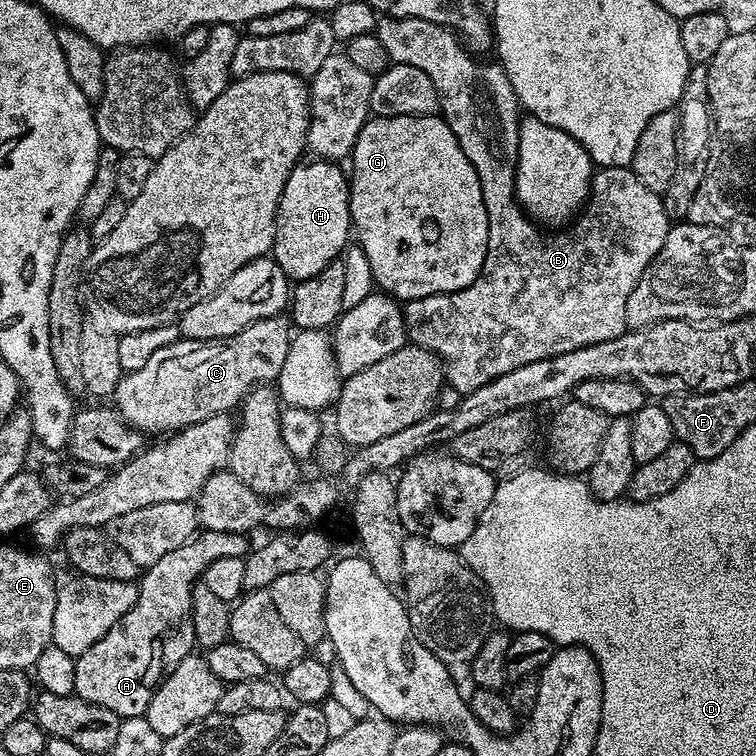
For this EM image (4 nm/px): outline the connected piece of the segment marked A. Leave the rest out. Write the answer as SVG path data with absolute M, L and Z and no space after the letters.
M200 530L178 550L170 550L158 562L147 565L138 581L138 602L90 650L76 657L75 695L106 706L121 718L145 715L161 680L197 647L194 622L186 614L192 607L192 585L203 577L214 558L247 557L248 539L243 532Z

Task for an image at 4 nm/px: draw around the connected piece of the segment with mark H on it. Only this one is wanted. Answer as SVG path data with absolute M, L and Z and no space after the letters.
M309 159L297 164L296 169L286 178L286 186L282 190L282 198L276 211L276 240L272 243L271 255L276 265L284 271L289 281L299 282L306 278L314 278L318 270L326 267L330 261L337 259L345 251L353 231L352 215L348 209L350 180L339 163L327 160Z

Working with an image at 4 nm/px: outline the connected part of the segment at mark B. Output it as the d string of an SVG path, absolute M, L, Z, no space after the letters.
M381 15L377 19L374 34L382 42L382 46L386 46L386 54L389 61L397 64L418 66L418 70L422 70L422 74L426 74L430 78L430 82L434 82L439 115L450 126L450 130L454 130L454 138L458 138L466 158L470 158L470 166L474 166L478 182L482 186L482 202L486 202L488 249L486 250L484 265L476 276L476 281L470 287L463 288L457 292L439 292L437 296L427 296L426 298L407 301L403 305L403 309L404 325L408 330L408 340L411 343L417 344L419 348L426 348L431 352L435 352L444 365L447 383L452 384L454 390L458 390L461 394L467 394L478 390L479 387L486 383L494 382L500 375L509 374L520 366L526 366L527 363L538 362L539 359L550 358L558 354L566 354L570 350L578 350L582 346L606 342L610 338L622 335L629 327L626 306L628 305L630 294L634 290L634 286L638 286L638 278L642 278L646 266L660 253L668 237L670 221L664 209L661 193L654 190L646 190L646 186L642 186L642 182L638 182L638 178L632 173L631 167L600 168L592 177L592 191L589 192L587 201L575 223L567 230L556 230L553 232L541 230L529 219L524 209L521 208L516 200L516 155L518 154L518 130L520 129L522 119L522 109L520 101L516 99L514 90L506 78L504 69L500 67L499 63L483 64L480 61L483 59L477 58L473 53L469 52L453 29L443 28L441 24L430 24L417 16Z

